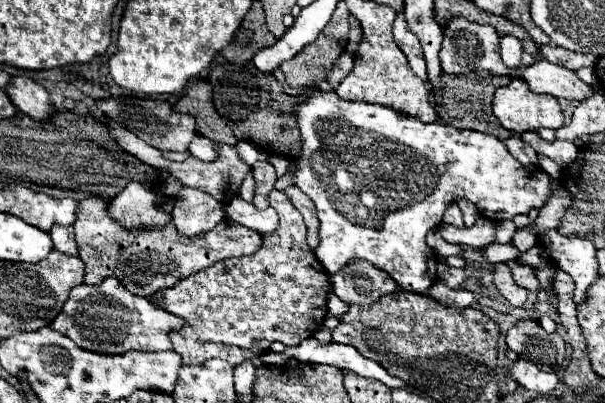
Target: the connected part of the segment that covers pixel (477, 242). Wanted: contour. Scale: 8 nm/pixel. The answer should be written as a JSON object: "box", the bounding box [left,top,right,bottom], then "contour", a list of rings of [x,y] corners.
{"box":[439,217,495,249],"contour":[[[479,217],[473,227],[457,229],[451,225],[439,225],[439,231],[447,243],[463,243],[477,249],[495,243],[495,223],[485,217]]]}

